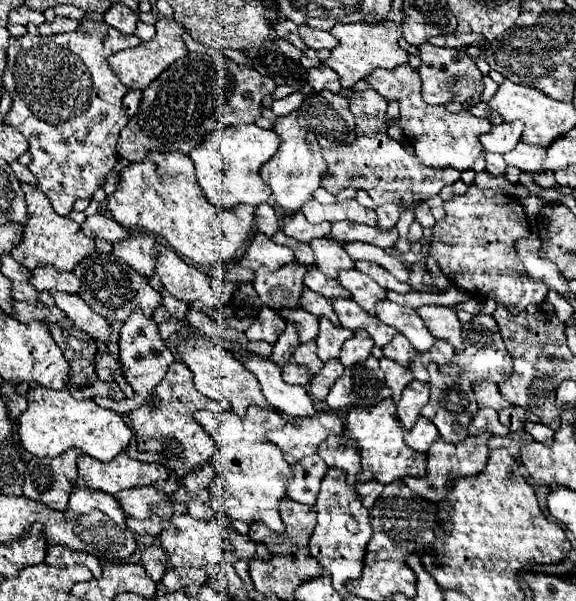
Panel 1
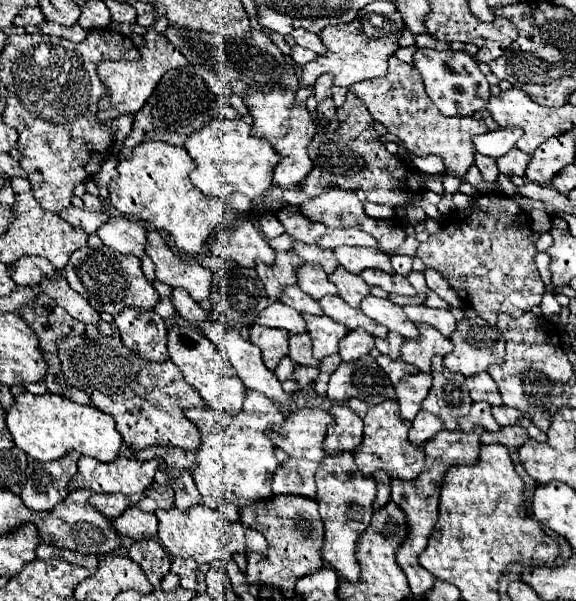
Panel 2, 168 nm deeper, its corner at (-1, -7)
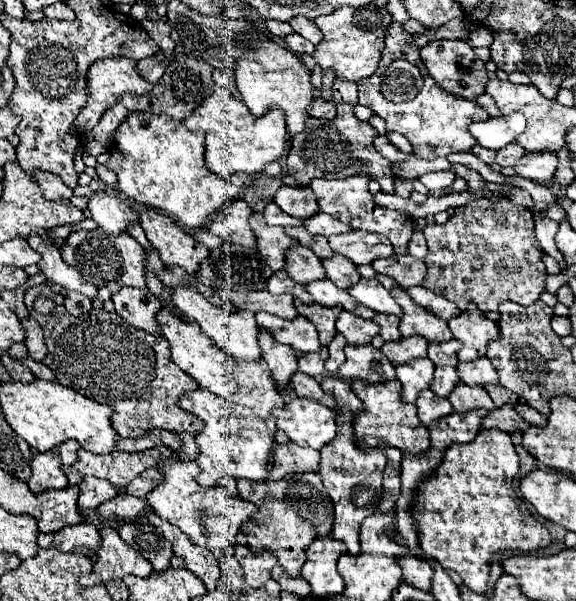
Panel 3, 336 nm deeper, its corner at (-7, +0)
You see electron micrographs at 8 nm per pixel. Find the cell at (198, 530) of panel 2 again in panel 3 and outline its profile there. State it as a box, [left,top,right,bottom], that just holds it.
[145,461,257,549]

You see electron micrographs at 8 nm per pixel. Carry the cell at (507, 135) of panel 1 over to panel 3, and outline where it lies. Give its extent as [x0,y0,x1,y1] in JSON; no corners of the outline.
[469,113,525,149]

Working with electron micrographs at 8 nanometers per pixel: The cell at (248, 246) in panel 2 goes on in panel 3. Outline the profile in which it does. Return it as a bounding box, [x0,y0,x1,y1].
[207,199,255,249]

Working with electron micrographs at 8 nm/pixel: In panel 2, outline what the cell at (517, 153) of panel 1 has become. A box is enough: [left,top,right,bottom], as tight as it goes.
[497,148,531,176]

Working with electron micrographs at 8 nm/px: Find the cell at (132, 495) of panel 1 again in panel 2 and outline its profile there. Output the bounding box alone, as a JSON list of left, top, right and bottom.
[89,494,133,518]

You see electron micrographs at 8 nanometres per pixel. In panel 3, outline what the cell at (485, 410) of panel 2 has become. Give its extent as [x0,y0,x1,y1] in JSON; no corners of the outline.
[447,381,495,413]

